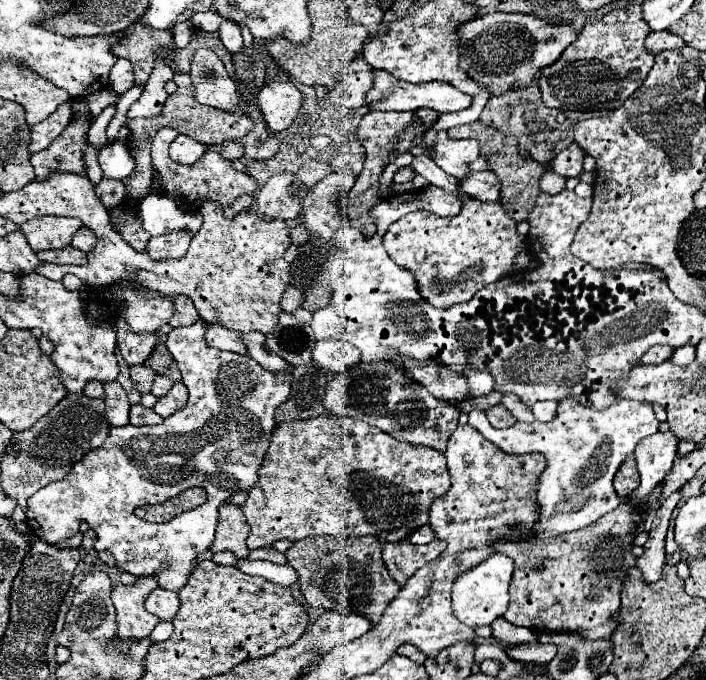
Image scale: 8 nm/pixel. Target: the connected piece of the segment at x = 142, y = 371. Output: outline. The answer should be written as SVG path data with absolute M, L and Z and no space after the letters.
M133 366L131 368L131 380L139 392L151 392L153 378L157 374L149 366Z

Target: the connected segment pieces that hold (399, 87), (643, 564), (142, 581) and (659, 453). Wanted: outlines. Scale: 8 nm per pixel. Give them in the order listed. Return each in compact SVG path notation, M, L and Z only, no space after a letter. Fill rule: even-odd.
M375 70L375 84L367 92L367 108L369 110L417 110L417 108L433 108L437 112L455 112L463 110L471 104L471 96L463 94L451 84L445 82L425 82L411 84L395 78L387 70Z
M679 490L663 500L659 510L655 512L655 520L653 520L653 528L649 532L649 540L643 546L645 552L643 552L643 556L637 558L637 568L641 570L643 580L647 584L653 584L661 578L661 570L665 566L665 534L667 534L671 512L679 500L681 500Z
M139 576L131 586L117 584L111 592L111 602L117 610L117 636L113 642L143 640L159 624L159 618L145 610L145 598L157 588L157 576Z
M655 434L651 438L643 438L635 448L635 460L641 474L641 484L631 494L631 500L643 500L651 490L665 478L671 470L677 454L677 438L673 434Z

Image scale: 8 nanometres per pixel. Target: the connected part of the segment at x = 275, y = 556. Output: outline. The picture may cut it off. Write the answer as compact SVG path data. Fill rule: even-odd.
M257 548L257 550L251 550L249 554L249 560L269 560L269 562L275 562L275 564L285 564L285 554L277 552L275 548Z

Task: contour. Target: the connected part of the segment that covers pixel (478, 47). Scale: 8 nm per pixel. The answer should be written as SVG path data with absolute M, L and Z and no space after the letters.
M489 12L457 30L459 34L459 68L475 82L483 84L491 96L527 88L535 74L559 60L563 50L575 42L577 34L561 24L553 26L533 14Z

